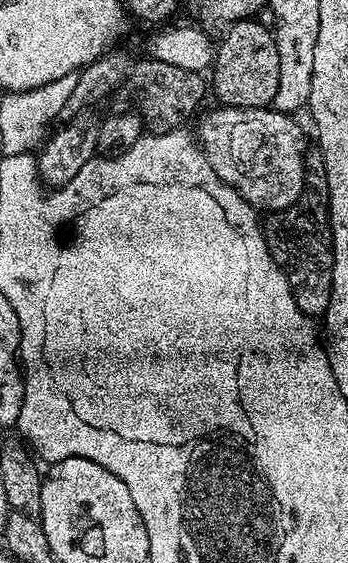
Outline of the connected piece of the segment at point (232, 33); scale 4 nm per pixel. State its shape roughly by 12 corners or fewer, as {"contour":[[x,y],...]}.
{"contour":[[258,18],[217,45],[212,92],[232,108],[273,105],[280,54]]}

